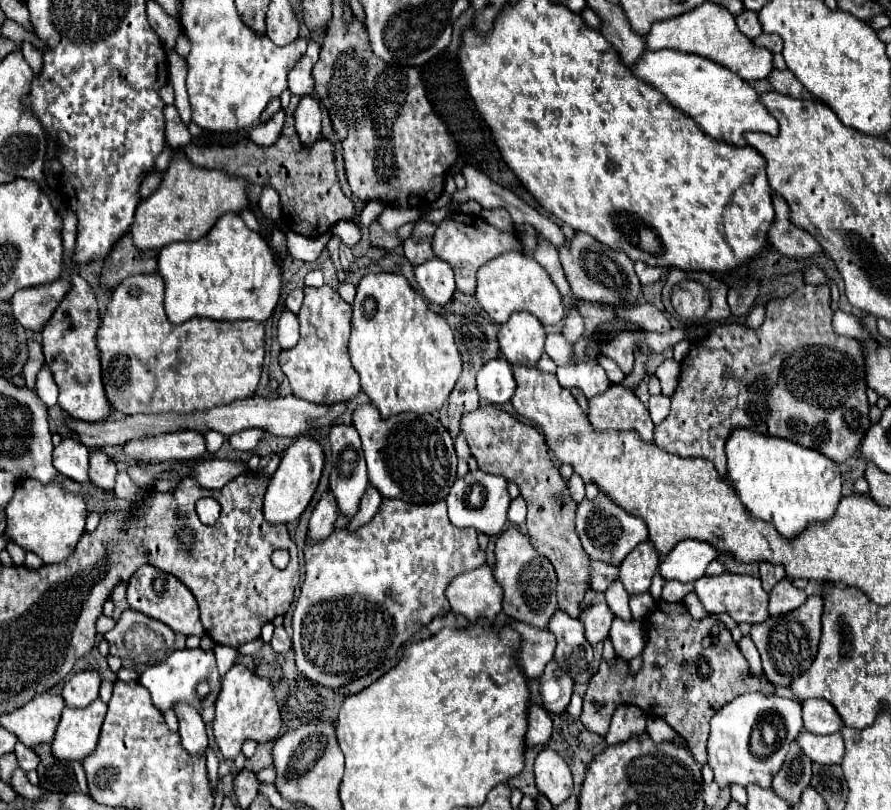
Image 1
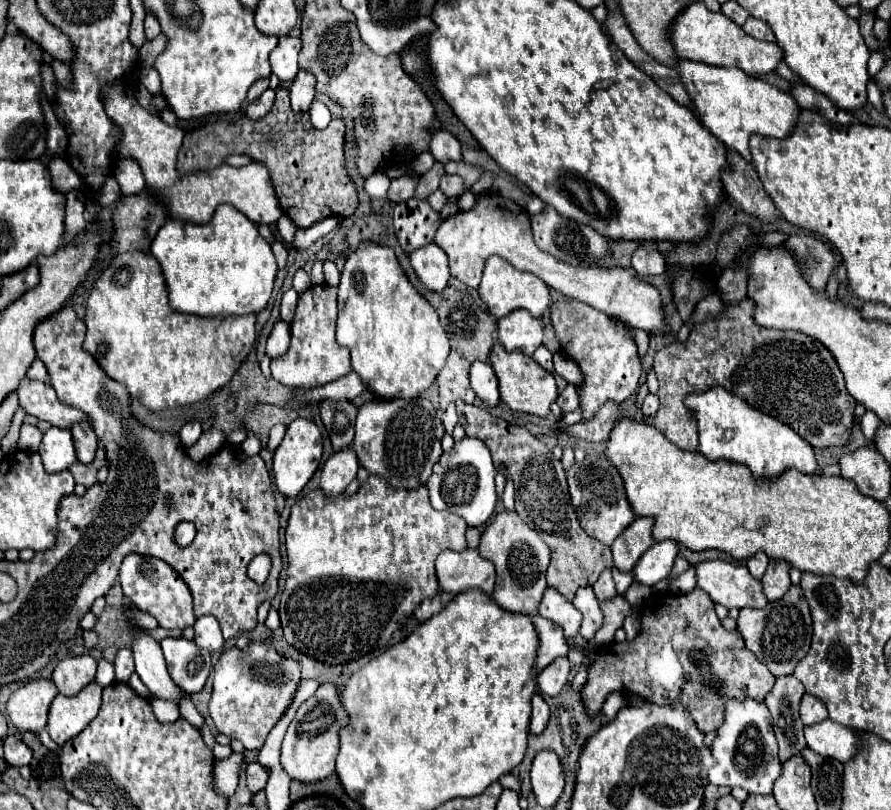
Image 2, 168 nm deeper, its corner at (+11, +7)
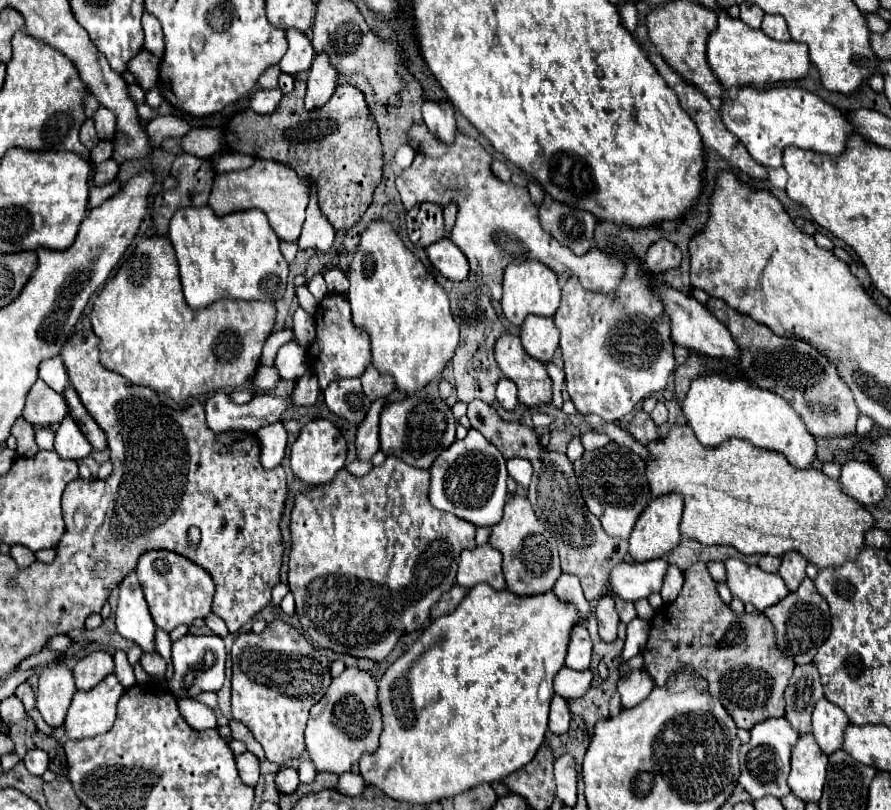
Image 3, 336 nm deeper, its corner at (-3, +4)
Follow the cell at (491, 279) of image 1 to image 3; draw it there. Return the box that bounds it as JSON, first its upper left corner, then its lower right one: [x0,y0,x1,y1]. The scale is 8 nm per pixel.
[500,261,560,325]

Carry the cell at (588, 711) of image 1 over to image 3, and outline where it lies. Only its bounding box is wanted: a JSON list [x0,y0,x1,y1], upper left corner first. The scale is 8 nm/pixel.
[642,563,794,729]

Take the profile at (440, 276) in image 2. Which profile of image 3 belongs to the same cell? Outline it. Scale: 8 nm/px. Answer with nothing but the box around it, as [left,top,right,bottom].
[426,239,468,281]

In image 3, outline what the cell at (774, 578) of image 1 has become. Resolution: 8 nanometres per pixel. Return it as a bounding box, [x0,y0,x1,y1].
[758,555,780,573]

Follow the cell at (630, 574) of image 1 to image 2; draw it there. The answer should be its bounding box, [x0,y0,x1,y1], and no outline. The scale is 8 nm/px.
[612,516,654,572]

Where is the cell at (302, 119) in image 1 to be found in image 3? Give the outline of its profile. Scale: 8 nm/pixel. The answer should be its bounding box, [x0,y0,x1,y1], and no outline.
[306,53,338,109]

